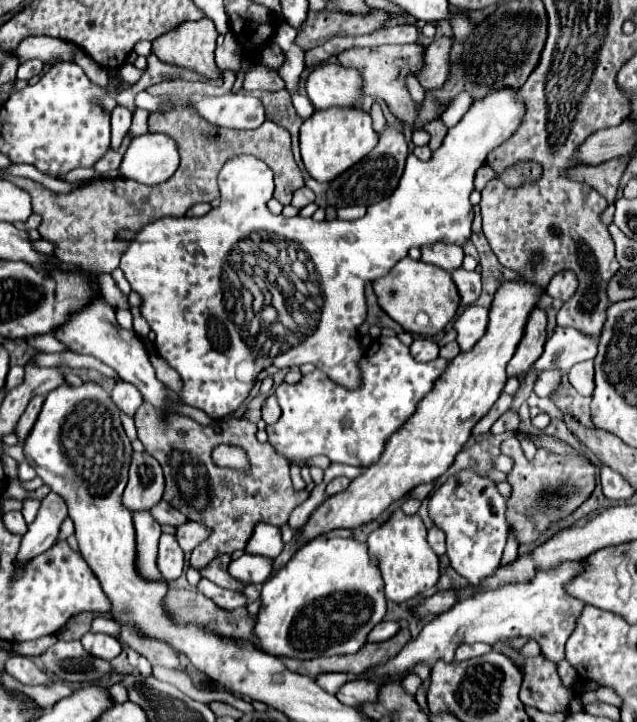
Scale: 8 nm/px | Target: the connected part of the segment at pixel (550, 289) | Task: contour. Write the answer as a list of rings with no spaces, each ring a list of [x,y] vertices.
[[[561,270],[561,272],[557,272],[557,274],[551,278],[551,282],[549,282],[549,286],[545,288],[545,292],[547,292],[549,296],[553,296],[553,298],[569,300],[569,298],[573,296],[573,292],[577,290],[577,286],[579,286],[577,274],[571,272],[571,270]]]

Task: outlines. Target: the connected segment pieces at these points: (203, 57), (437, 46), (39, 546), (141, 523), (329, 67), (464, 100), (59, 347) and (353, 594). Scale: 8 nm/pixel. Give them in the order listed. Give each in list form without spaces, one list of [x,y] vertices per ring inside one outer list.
[[[201,18],[197,22],[183,22],[177,28],[161,34],[155,42],[153,42],[153,52],[167,64],[175,64],[175,66],[183,66],[183,68],[191,68],[199,74],[203,74],[205,78],[221,78],[221,72],[215,66],[213,60],[213,52],[215,52],[215,40],[217,40],[217,30],[211,18]]]
[[[435,38],[423,52],[423,66],[417,72],[417,78],[425,92],[441,90],[449,80],[449,52],[451,52],[451,38]]]
[[[49,492],[41,502],[41,510],[35,522],[29,524],[29,530],[21,540],[17,560],[15,560],[19,574],[35,556],[47,552],[55,544],[59,526],[65,516],[67,516],[67,508],[65,508],[63,498],[55,492]]]
[[[135,512],[133,524],[137,532],[137,572],[143,580],[165,580],[157,568],[157,548],[161,526],[153,520],[151,512]]]
[[[337,62],[317,64],[305,80],[305,90],[317,110],[331,106],[355,108],[363,98],[361,74]]]
[[[459,92],[457,98],[453,100],[453,104],[447,106],[447,110],[441,114],[441,120],[445,122],[447,128],[451,128],[453,124],[457,124],[457,120],[461,120],[461,116],[469,110],[469,106],[473,104],[473,98],[469,92]]]
[[[39,334],[39,336],[25,338],[25,340],[27,340],[27,344],[29,344],[29,346],[33,346],[33,348],[37,348],[47,353],[67,351],[67,347],[61,344],[53,334]]]
[[[315,538],[301,546],[291,560],[271,576],[261,590],[261,608],[253,634],[259,640],[259,650],[277,658],[313,660],[321,656],[353,654],[357,652],[377,622],[385,616],[383,580],[377,566],[369,560],[367,544],[353,538]]]

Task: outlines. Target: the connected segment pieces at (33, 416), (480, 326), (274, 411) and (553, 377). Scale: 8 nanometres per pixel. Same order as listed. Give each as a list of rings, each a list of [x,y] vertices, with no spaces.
[[[35,396],[35,398],[29,402],[27,410],[23,412],[23,416],[19,418],[19,422],[17,422],[17,426],[15,426],[15,434],[17,434],[17,438],[19,438],[19,444],[23,444],[25,438],[29,436],[35,420],[37,420],[37,416],[39,416],[39,412],[41,412],[41,406],[43,406],[43,396]]]
[[[471,304],[467,306],[455,320],[455,330],[457,330],[457,342],[463,352],[471,350],[475,342],[479,342],[487,330],[489,324],[489,308]]]
[[[273,394],[273,396],[269,396],[269,398],[265,400],[265,404],[263,404],[263,420],[265,420],[267,424],[273,424],[273,422],[279,420],[279,416],[281,416],[281,408],[279,408],[277,396]]]
[[[557,370],[541,372],[541,374],[535,378],[535,388],[533,388],[535,394],[537,394],[537,396],[551,396],[551,392],[559,386],[561,376],[563,376],[563,372],[557,372]]]

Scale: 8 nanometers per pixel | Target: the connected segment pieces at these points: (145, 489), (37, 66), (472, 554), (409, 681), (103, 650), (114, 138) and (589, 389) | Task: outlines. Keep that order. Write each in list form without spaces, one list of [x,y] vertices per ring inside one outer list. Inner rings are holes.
[[[147,452],[133,454],[129,468],[129,484],[123,494],[123,504],[129,510],[151,510],[163,496],[163,472],[159,462]]]
[[[25,60],[17,70],[17,78],[19,80],[31,80],[31,78],[39,76],[41,72],[43,72],[43,62],[41,60]]]
[[[471,468],[461,470],[449,476],[445,484],[437,486],[429,494],[427,502],[431,522],[447,536],[447,556],[455,572],[467,578],[471,584],[479,584],[485,576],[491,576],[499,568],[509,532],[505,516],[507,504],[499,494],[497,484]]]
[[[407,674],[407,676],[401,680],[401,686],[403,686],[403,690],[405,690],[405,692],[415,694],[415,692],[417,692],[417,688],[421,686],[421,678],[419,678],[417,674]]]
[[[87,632],[83,638],[81,638],[81,644],[85,646],[85,650],[97,658],[103,658],[103,660],[113,660],[121,654],[121,644],[117,642],[117,638],[109,636],[109,634],[93,634],[93,632]]]
[[[117,106],[111,112],[111,150],[117,150],[129,132],[131,126],[131,112],[123,106]]]
[[[585,360],[569,370],[569,382],[571,386],[581,394],[581,396],[591,396],[593,394],[593,360]]]

